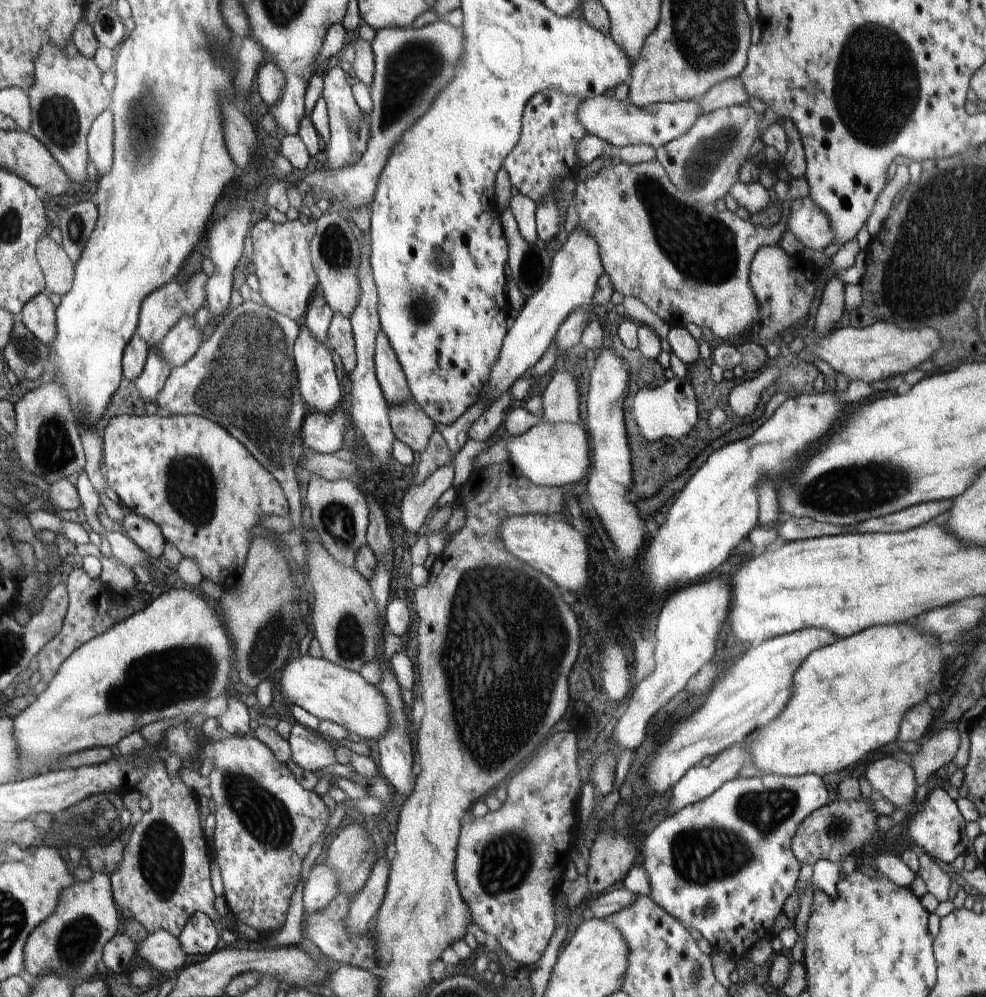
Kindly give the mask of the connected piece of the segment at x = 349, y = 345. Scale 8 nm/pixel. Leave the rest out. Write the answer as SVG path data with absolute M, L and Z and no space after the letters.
M334 314L327 332L326 345L342 359L346 373L351 373L357 365L355 340L349 318Z

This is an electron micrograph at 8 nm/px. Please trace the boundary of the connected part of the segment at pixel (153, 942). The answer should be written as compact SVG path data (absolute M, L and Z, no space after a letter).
M165 930L148 933L143 942L137 944L137 953L160 972L176 972L186 966L187 954L179 940Z

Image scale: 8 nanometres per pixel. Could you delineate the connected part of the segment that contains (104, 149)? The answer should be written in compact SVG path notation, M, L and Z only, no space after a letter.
M105 110L92 121L87 136L87 151L100 176L109 173L112 168L114 126L112 112Z

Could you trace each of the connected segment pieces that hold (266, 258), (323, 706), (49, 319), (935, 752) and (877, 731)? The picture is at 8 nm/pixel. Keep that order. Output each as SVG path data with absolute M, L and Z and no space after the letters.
M311 217L307 224L295 219L278 225L265 219L252 226L248 234L253 240L260 296L272 310L291 318L299 325L305 324L306 309L319 290L319 282L311 261L311 240L316 229L316 222Z
M310 655L290 659L283 668L282 694L293 704L314 714L320 721L330 721L358 734L362 740L379 740L387 733L391 712L386 697L373 684L366 682L360 673L346 670L326 659L315 659Z
M47 293L31 298L20 311L18 318L24 326L45 345L52 345L57 337L56 307Z
M944 729L931 739L924 740L918 753L912 754L912 768L917 786L925 785L928 777L939 768L946 768L960 746L957 730Z
M908 622L868 627L852 636L838 639L830 646L812 651L800 665L800 668L793 674L791 697L787 705L783 708L783 711L774 721L770 721L758 731L750 733L745 739L745 741L751 742L751 762L760 770L760 774L764 775L774 774L785 777L797 777L814 773L815 775L823 777L829 772L840 772L840 770L856 764L858 760L862 760L866 754L874 752L874 750L881 746L890 744L890 742L897 738L902 717L907 713L907 710L917 704L927 702L926 698L928 698L928 694L932 694L932 692L936 693L936 690L940 690L940 674L942 674L940 662L944 660L944 656L940 652L940 642L940 638L922 632L912 622Z

